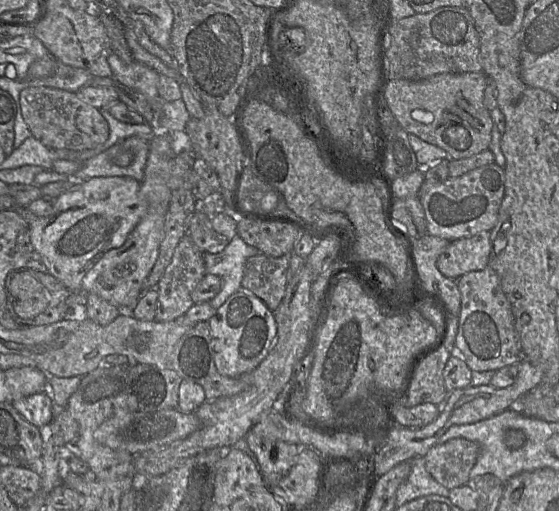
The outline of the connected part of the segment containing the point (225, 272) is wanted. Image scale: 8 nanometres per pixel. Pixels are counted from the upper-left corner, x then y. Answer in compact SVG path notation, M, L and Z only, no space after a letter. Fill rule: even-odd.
M236 234L222 252L212 254L203 252L206 274L214 274L221 278L222 287L218 294L208 301L216 310L229 296L239 291L244 276L247 259L262 253L250 246Z

